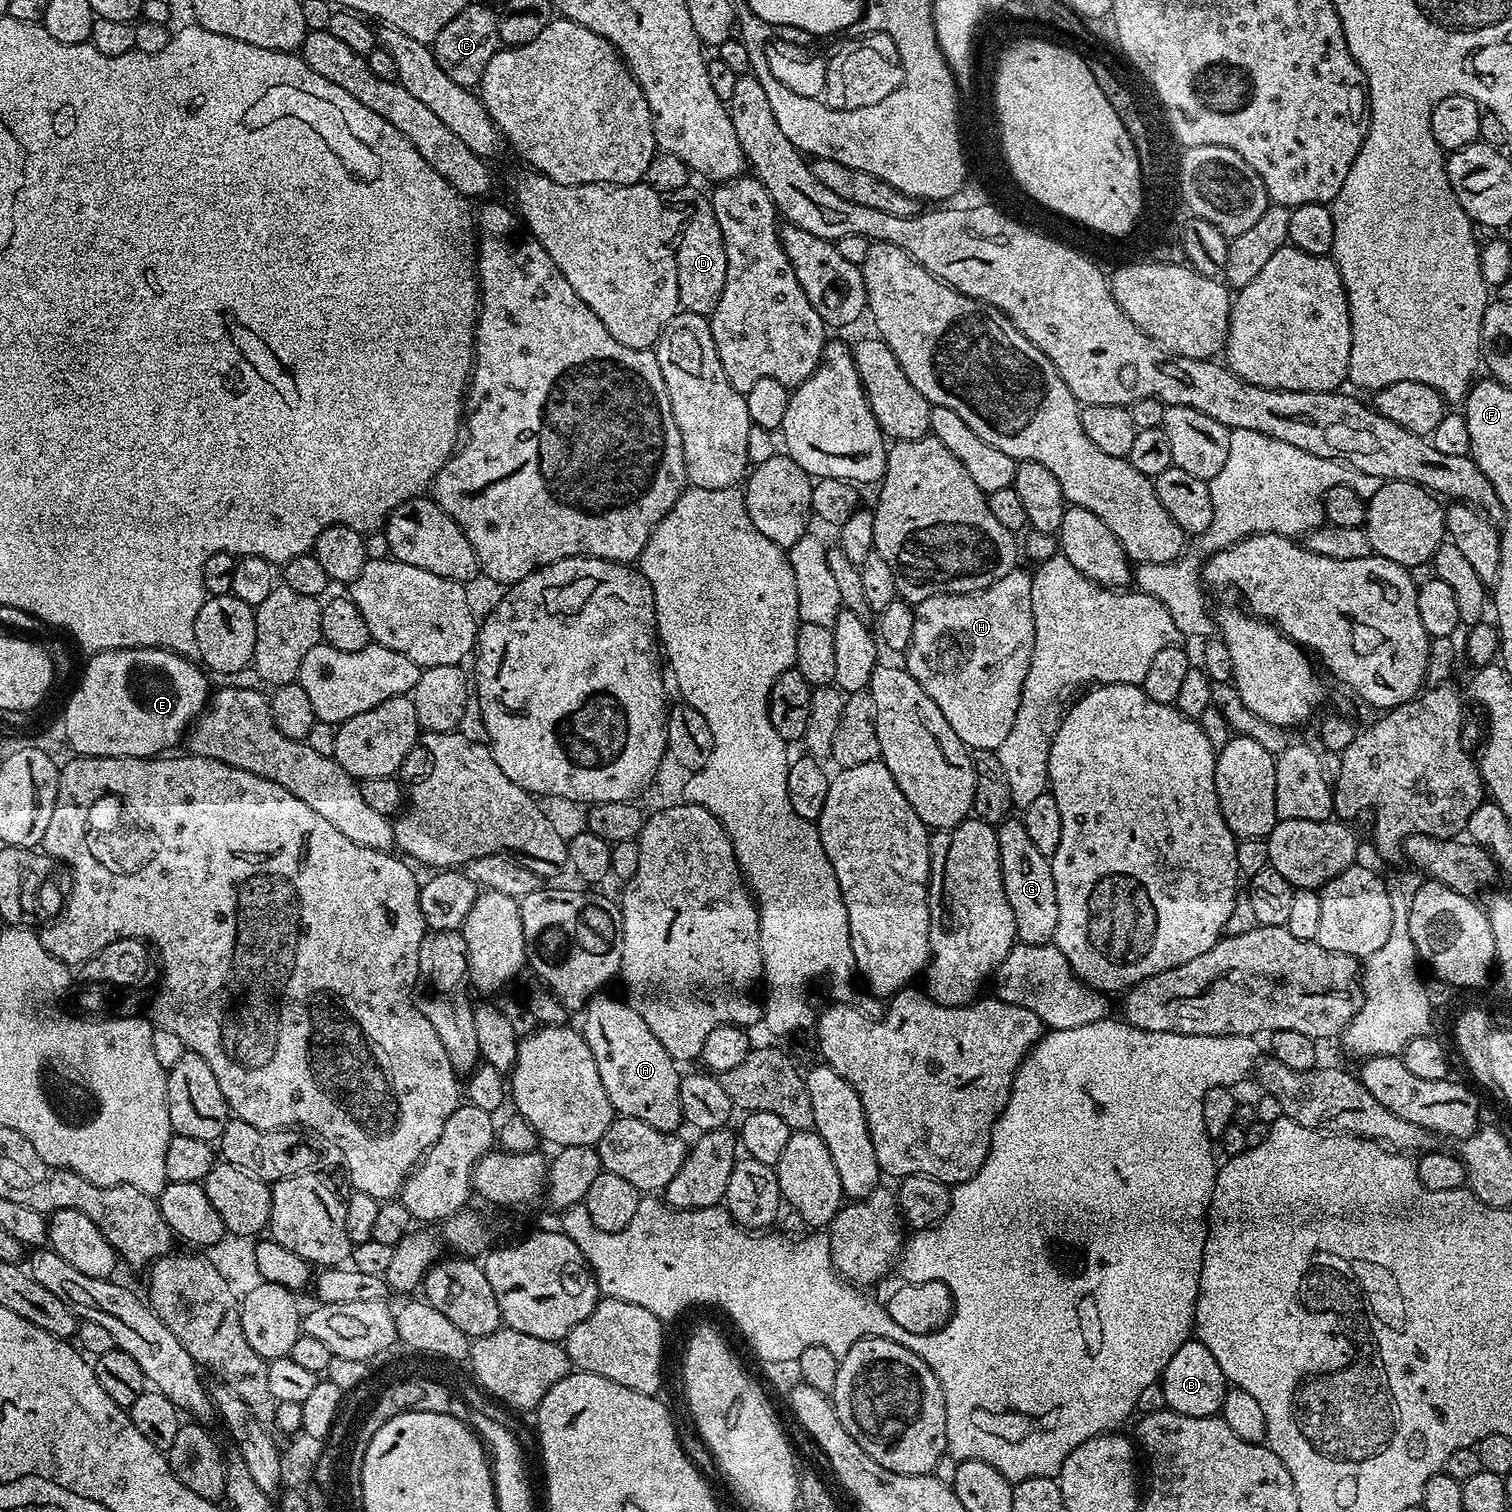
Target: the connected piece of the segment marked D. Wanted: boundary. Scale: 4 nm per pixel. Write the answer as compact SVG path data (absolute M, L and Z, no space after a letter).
M689 186L677 192L667 193L667 203L673 206L693 204L696 213L687 217L676 245L676 261L678 262L678 298L680 308L685 312L693 312L699 316L711 317L718 306L718 298L722 298L722 290L726 286L726 246L722 242L722 230L718 226L718 218L714 218L709 197L696 196L695 187Z

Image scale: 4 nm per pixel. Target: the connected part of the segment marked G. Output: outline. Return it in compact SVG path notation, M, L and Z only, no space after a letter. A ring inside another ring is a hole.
M1023 819L1001 820L996 828L1000 873L1006 902L1014 910L1016 939L1022 944L1051 944L1056 938L1058 926L1058 894L1054 890L1052 861L1037 850L1030 834L1026 834Z

